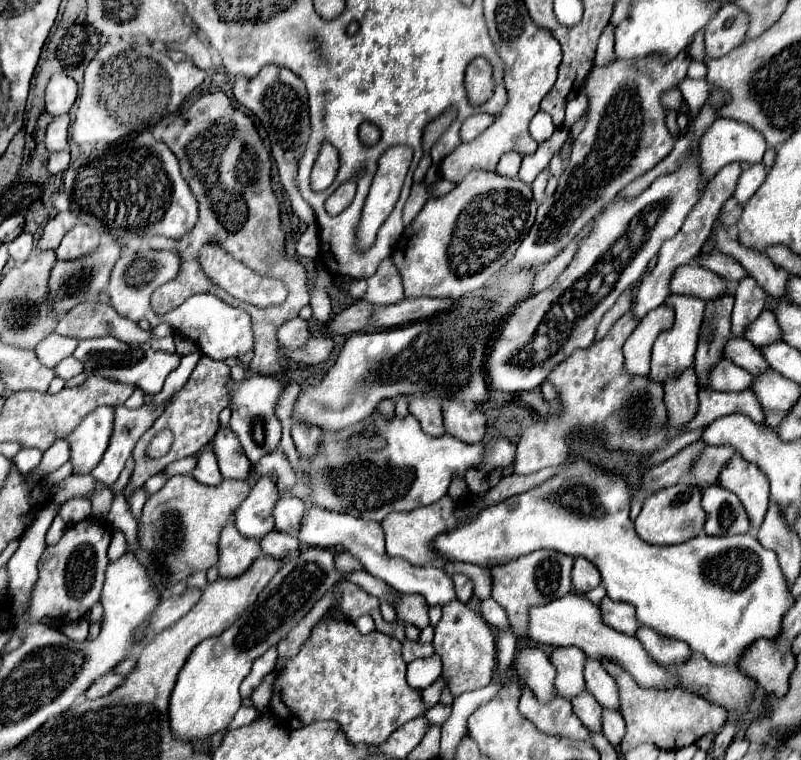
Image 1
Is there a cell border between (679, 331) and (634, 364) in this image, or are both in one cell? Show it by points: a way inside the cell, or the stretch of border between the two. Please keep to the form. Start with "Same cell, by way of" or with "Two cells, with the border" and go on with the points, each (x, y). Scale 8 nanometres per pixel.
Two cells, with the border (649, 376), (654, 342), (657, 340), (659, 333), (669, 328), (674, 321), (673, 310), (662, 306)

